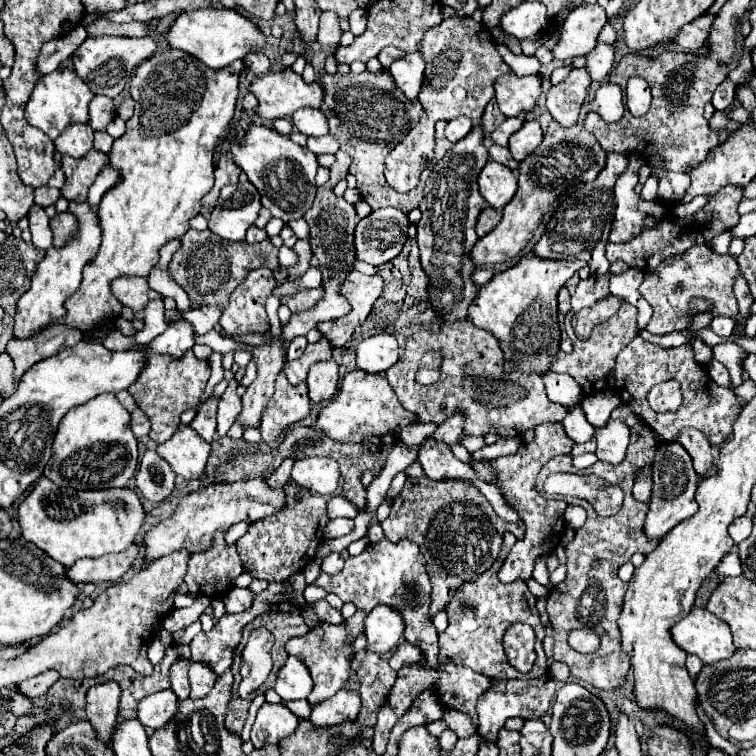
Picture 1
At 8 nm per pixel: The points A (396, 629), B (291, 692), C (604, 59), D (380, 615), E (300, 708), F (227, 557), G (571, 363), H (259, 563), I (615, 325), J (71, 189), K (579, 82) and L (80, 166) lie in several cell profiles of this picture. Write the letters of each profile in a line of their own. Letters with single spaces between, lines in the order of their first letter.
A D
B
C
E
F
G I
H
J L
K

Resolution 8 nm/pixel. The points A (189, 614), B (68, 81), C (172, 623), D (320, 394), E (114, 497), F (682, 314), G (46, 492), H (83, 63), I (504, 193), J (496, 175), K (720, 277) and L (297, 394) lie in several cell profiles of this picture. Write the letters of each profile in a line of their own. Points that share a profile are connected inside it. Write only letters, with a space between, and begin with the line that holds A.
A C
B
D
E G
F K
H
I J
L

